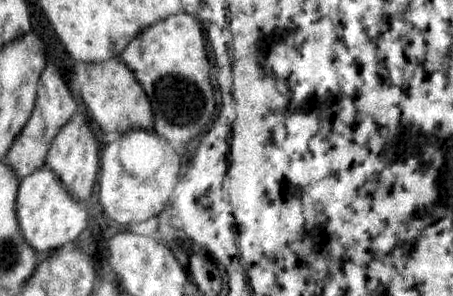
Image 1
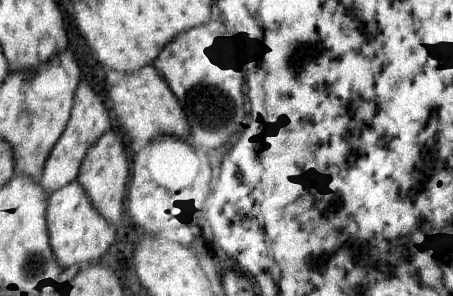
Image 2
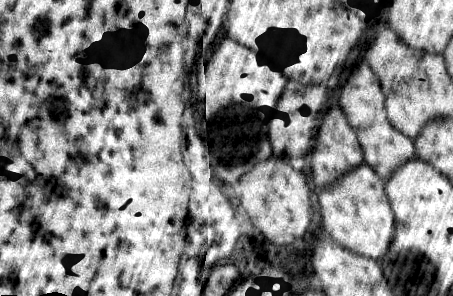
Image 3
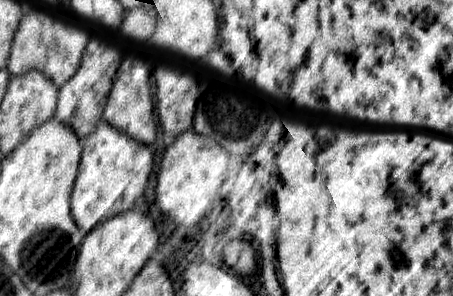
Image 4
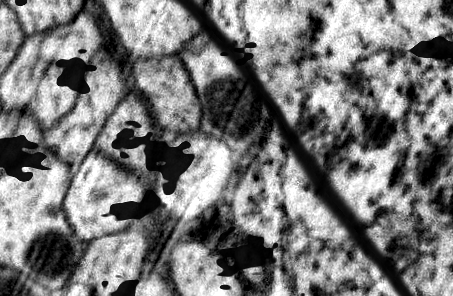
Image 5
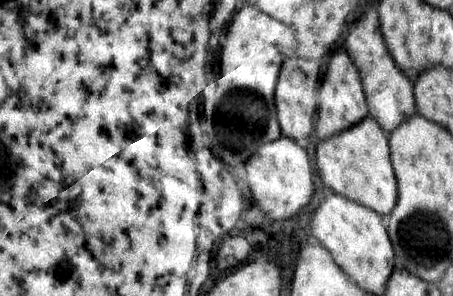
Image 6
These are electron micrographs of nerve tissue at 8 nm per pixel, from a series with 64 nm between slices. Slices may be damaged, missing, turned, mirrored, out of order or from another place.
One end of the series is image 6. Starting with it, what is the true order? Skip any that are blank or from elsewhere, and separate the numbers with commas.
6, 4, 3, 5, 1, 2

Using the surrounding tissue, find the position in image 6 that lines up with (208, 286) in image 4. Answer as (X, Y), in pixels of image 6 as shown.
(260, 278)

